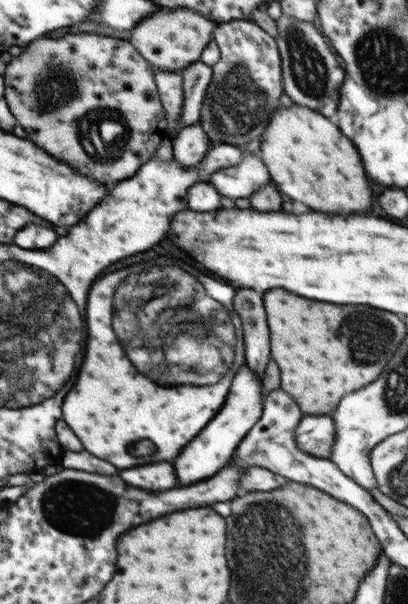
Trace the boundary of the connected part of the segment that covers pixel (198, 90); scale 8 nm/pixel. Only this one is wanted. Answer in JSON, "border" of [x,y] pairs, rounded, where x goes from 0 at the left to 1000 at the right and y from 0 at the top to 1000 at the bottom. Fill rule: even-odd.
{"border":[[[495,101],[475,103],[446,116],[444,124],[449,126],[451,172],[436,212],[426,212],[426,219],[414,222],[422,232],[446,217],[446,210],[461,210],[490,199],[495,169],[507,161],[510,139],[520,136],[520,111]]]}

